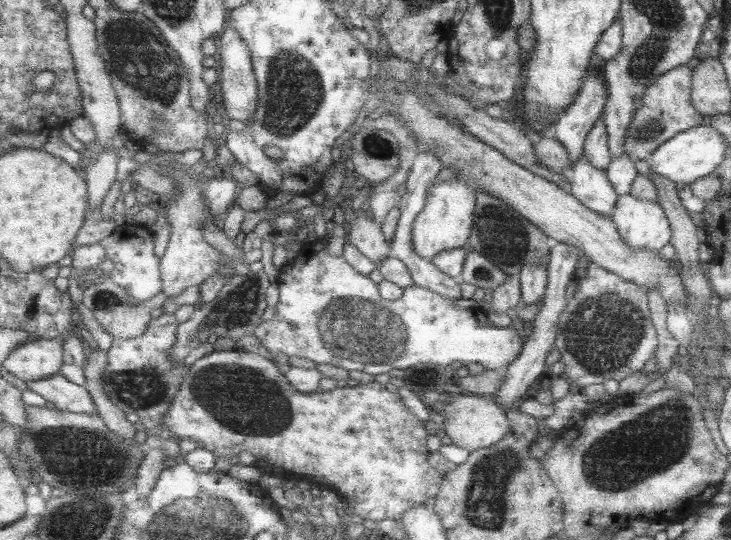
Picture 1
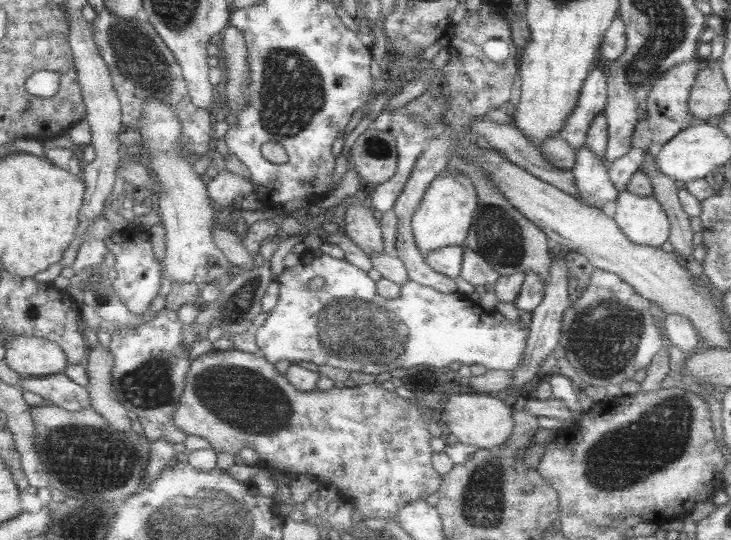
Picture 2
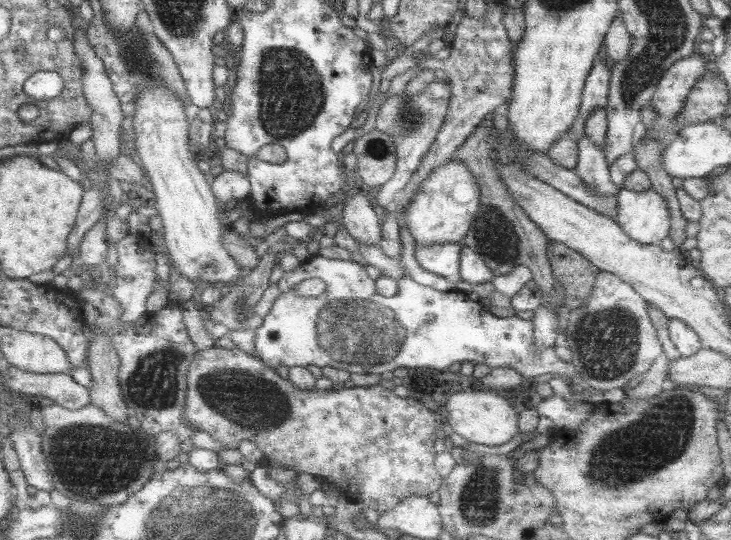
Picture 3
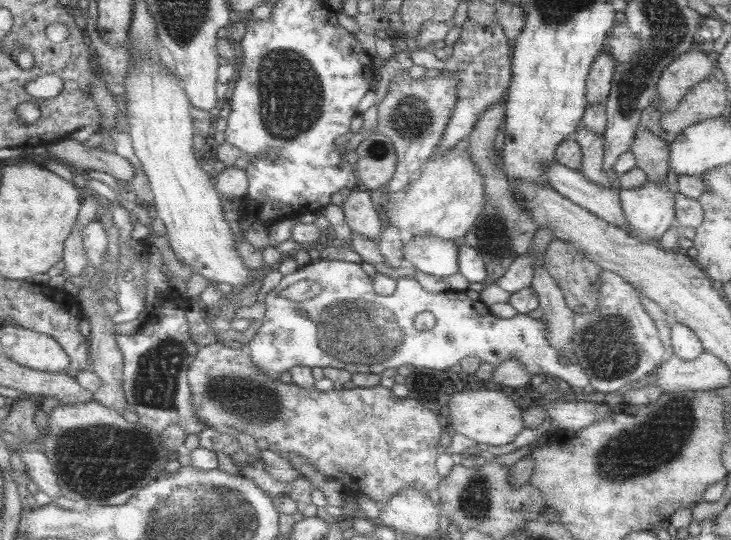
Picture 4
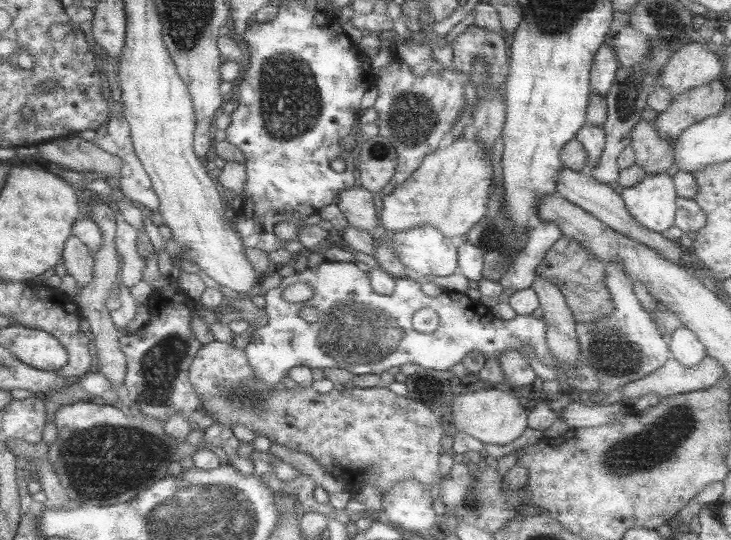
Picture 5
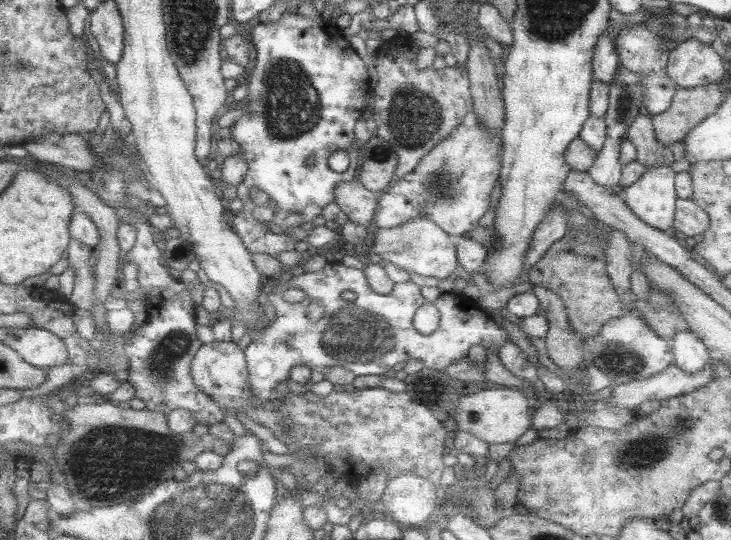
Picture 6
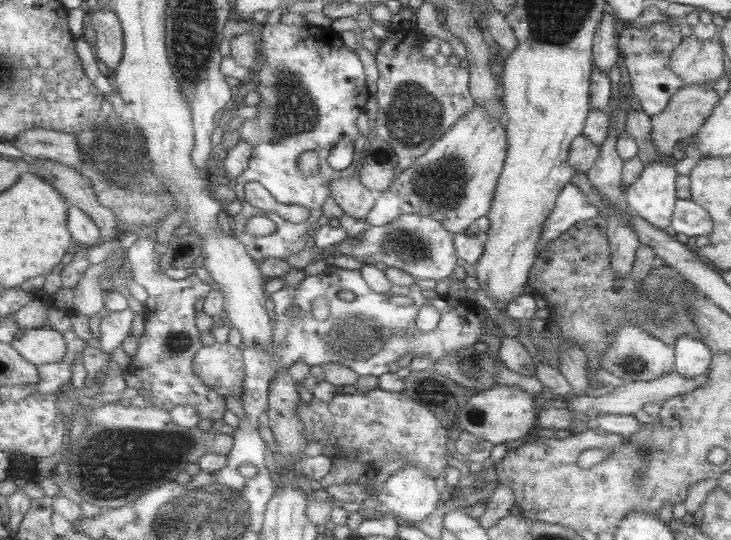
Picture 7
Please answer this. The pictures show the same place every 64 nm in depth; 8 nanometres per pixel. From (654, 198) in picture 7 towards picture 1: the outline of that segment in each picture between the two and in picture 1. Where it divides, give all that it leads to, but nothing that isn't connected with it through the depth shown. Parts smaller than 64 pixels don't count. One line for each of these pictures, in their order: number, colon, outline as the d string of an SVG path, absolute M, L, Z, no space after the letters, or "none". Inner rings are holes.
1: M629 192L619 194L615 210L609 216L615 222L619 236L633 250L661 250L669 238L671 228L663 208L653 200L633 198Z
2: M623 190L615 204L613 220L631 242L661 248L669 240L669 218L653 194L637 196Z
3: M653 188L643 192L619 190L617 194L617 224L639 244L659 244L669 236L671 212L665 196Z
4: M647 180L641 188L619 190L619 200L625 220L633 230L633 238L639 238L641 242L647 242L649 238L661 240L665 230L675 222L675 194L669 190L667 180Z
5: M667 170L647 174L639 184L623 188L621 198L633 214L633 220L643 228L665 234L675 220L675 186Z
6: M671 166L645 168L641 178L621 192L621 200L645 224L671 232L677 202L675 172Z

